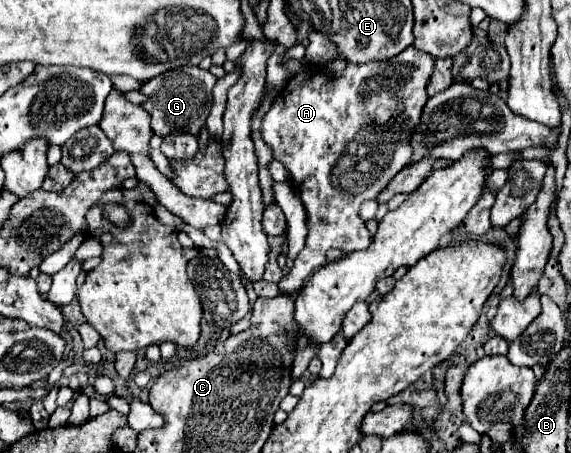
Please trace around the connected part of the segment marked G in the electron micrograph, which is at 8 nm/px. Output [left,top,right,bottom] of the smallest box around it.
[139,65,217,137]

